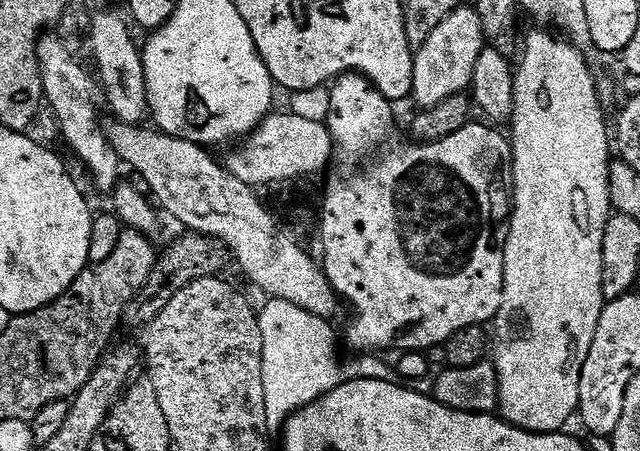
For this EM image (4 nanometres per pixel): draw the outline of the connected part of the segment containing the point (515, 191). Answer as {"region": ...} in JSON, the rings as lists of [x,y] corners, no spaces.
{"region":[[[537,27],[534,33],[525,37],[525,54],[518,56],[512,70],[514,83],[514,103],[511,126],[511,148],[513,150],[513,172],[511,174],[511,212],[507,222],[507,232],[503,237],[503,303],[499,307],[491,325],[491,360],[497,366],[499,379],[499,413],[510,425],[526,429],[529,433],[556,433],[566,428],[569,420],[574,420],[578,412],[579,379],[583,363],[587,363],[587,351],[595,339],[595,327],[599,327],[601,312],[606,307],[603,295],[603,235],[611,216],[609,200],[609,168],[611,157],[611,129],[605,126],[605,113],[597,95],[597,83],[585,62],[580,48],[564,36],[552,37]]]}

